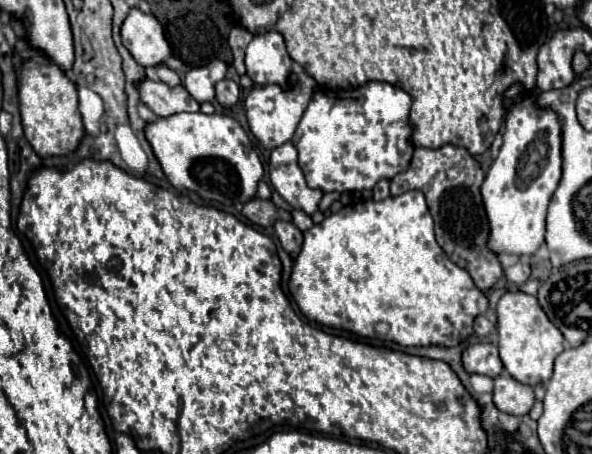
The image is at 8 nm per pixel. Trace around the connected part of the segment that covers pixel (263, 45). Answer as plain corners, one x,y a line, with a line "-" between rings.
266,32
262,36
254,36
254,40
246,48
246,74
252,78
254,84
264,86
264,84
284,84
282,88
290,86
290,74
294,72
294,62
286,50
284,36
278,32

